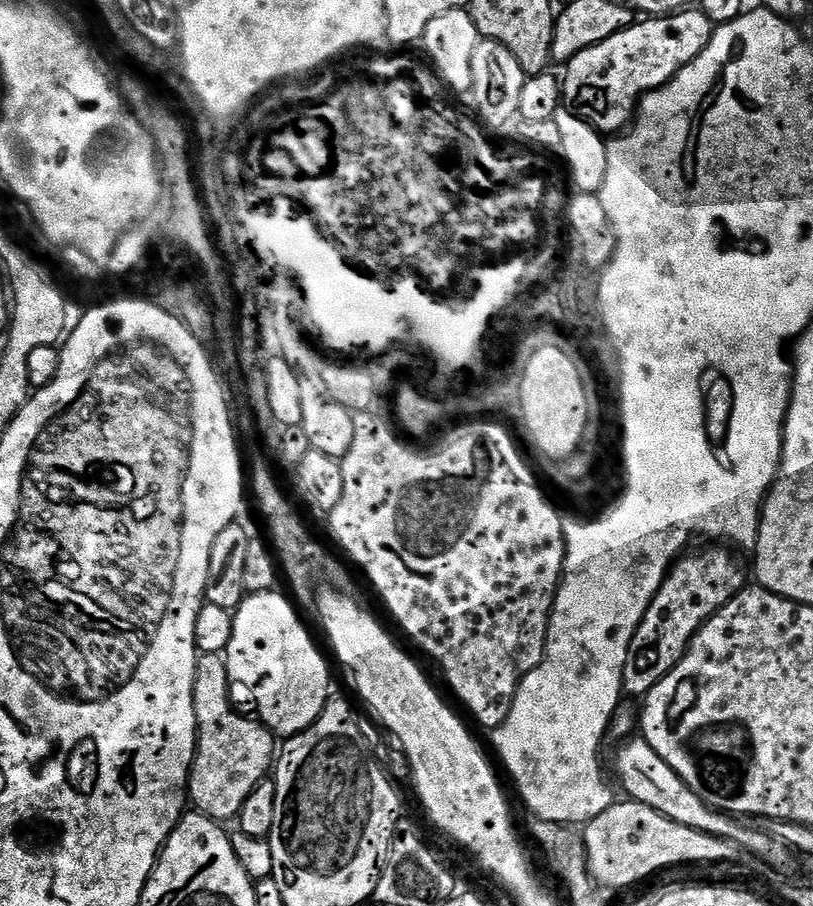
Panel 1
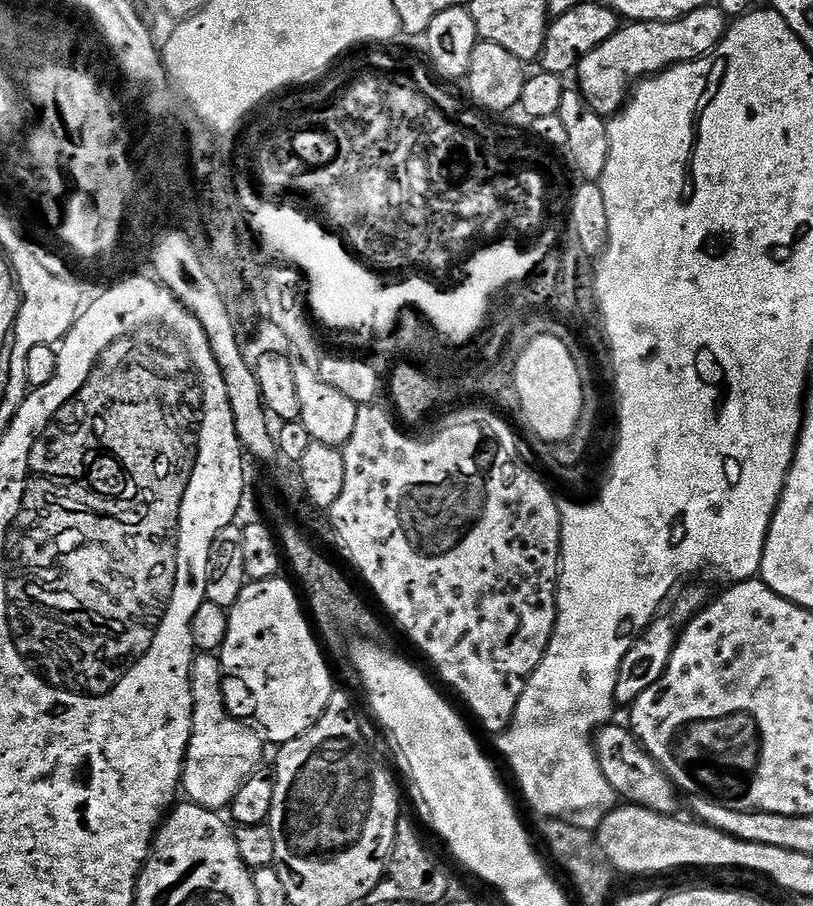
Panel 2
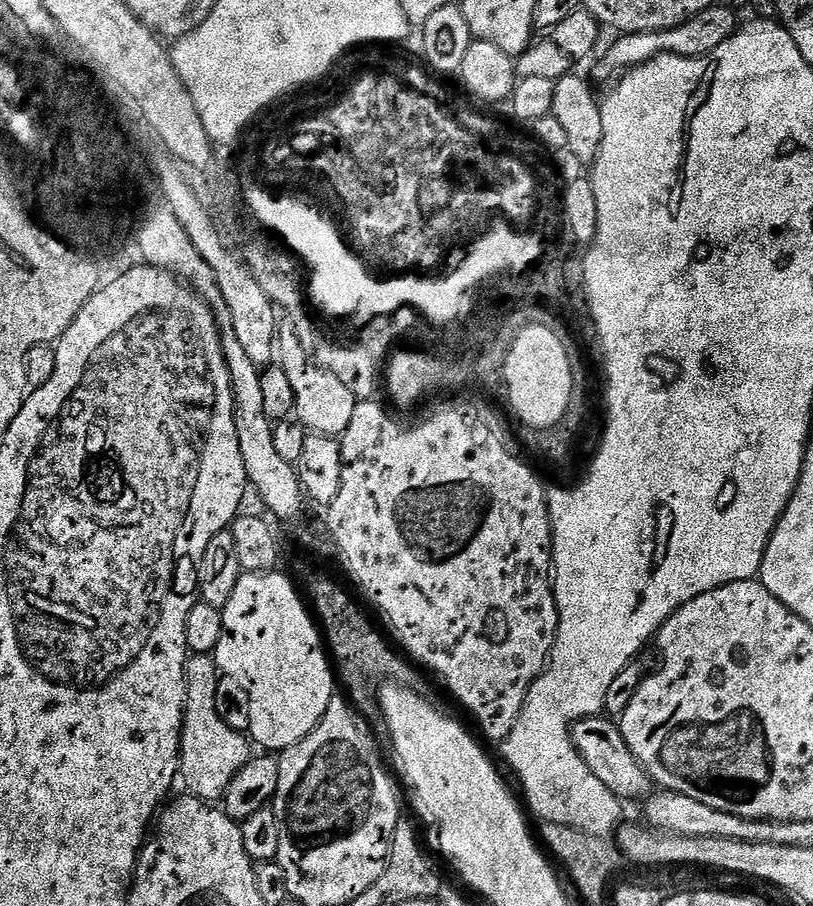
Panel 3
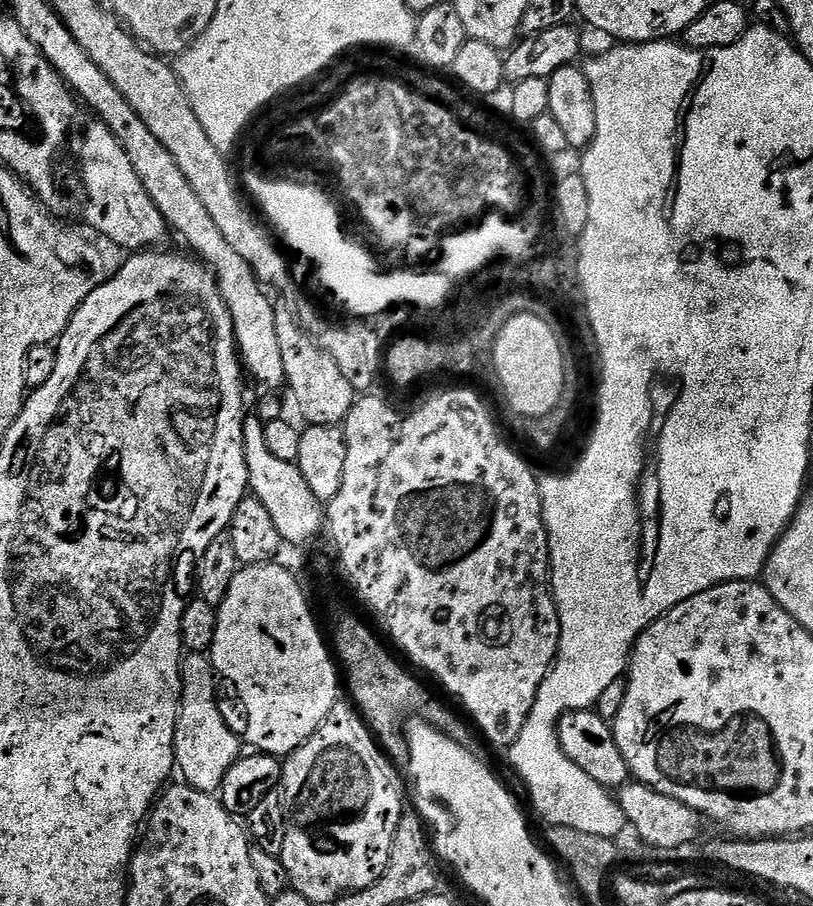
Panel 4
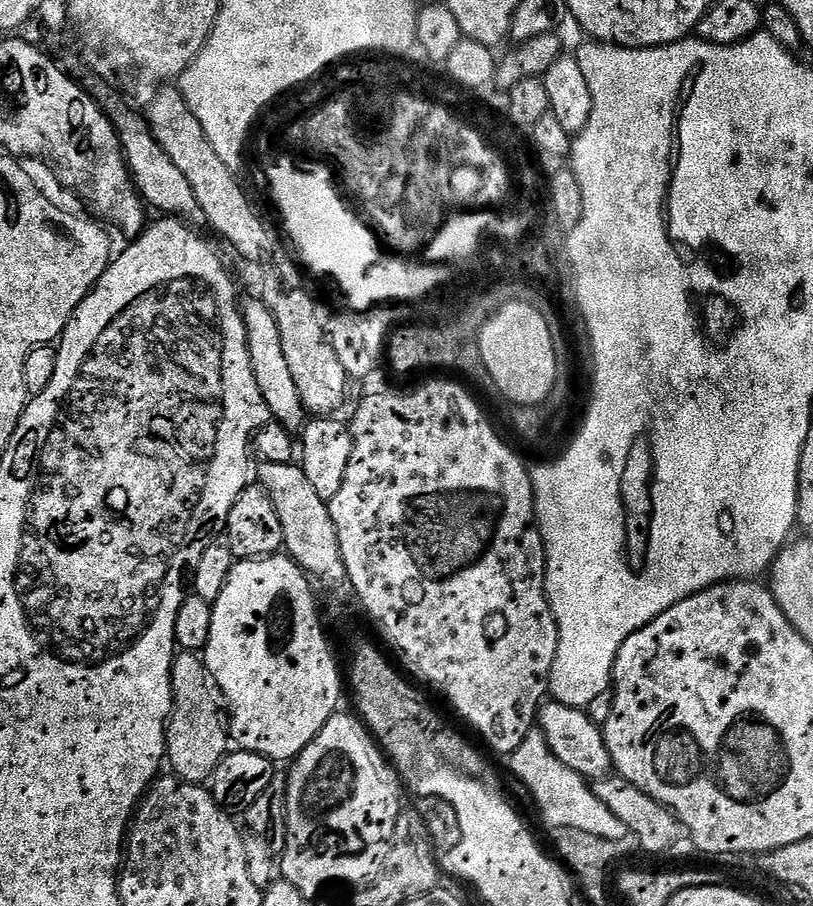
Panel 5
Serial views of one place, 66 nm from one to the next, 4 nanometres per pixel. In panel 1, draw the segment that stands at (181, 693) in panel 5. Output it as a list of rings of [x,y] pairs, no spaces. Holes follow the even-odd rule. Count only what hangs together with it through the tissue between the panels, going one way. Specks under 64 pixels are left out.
[[[220,654],[201,655],[196,662],[194,678],[194,714],[198,735],[196,756],[192,760],[192,772],[188,775],[188,794],[195,811],[217,822],[235,821],[239,817],[242,802],[246,802],[254,786],[269,775],[278,748],[273,733],[259,719],[247,720],[232,709],[228,688],[230,681],[225,657]]]

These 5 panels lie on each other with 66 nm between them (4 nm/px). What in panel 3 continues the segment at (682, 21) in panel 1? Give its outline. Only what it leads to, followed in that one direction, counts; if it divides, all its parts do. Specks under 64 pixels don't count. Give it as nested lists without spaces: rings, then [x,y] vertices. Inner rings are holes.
[[[713,3],[712,7],[702,10],[698,15],[692,16],[684,23],[674,26],[670,30],[661,32],[633,32],[621,35],[620,40],[612,44],[612,49],[608,52],[608,64],[612,68],[627,70],[638,64],[645,64],[648,60],[653,60],[661,54],[671,54],[673,56],[708,56],[726,38],[730,38],[736,33],[738,21],[737,13],[733,9],[724,7],[723,3]]]

